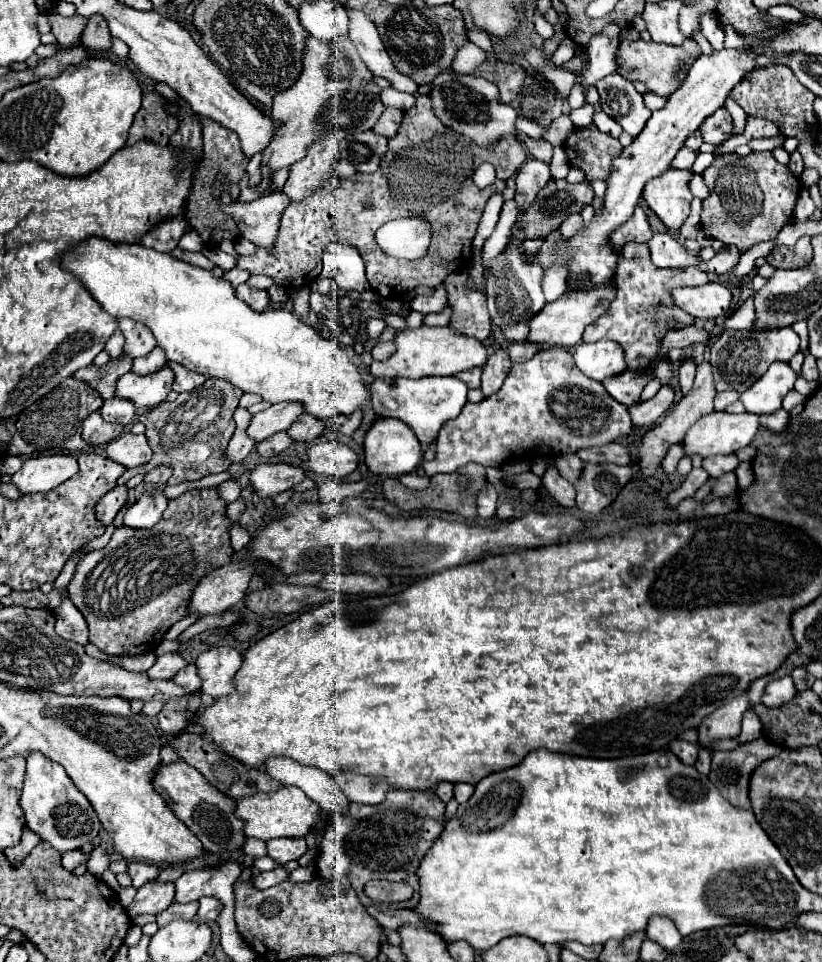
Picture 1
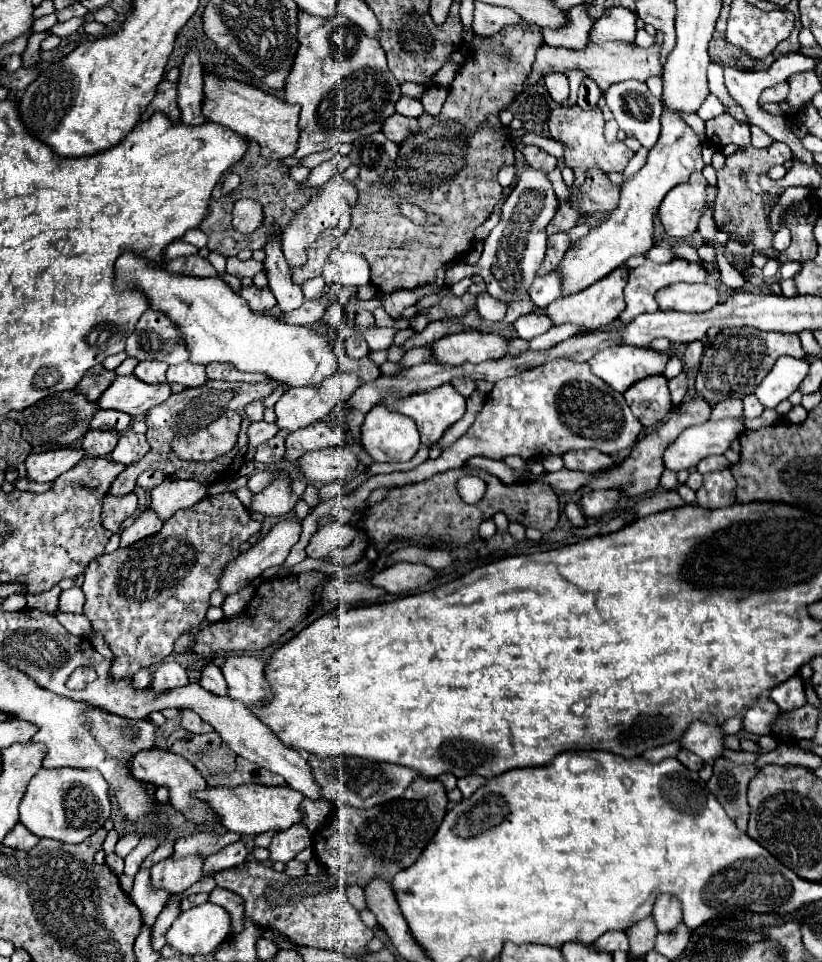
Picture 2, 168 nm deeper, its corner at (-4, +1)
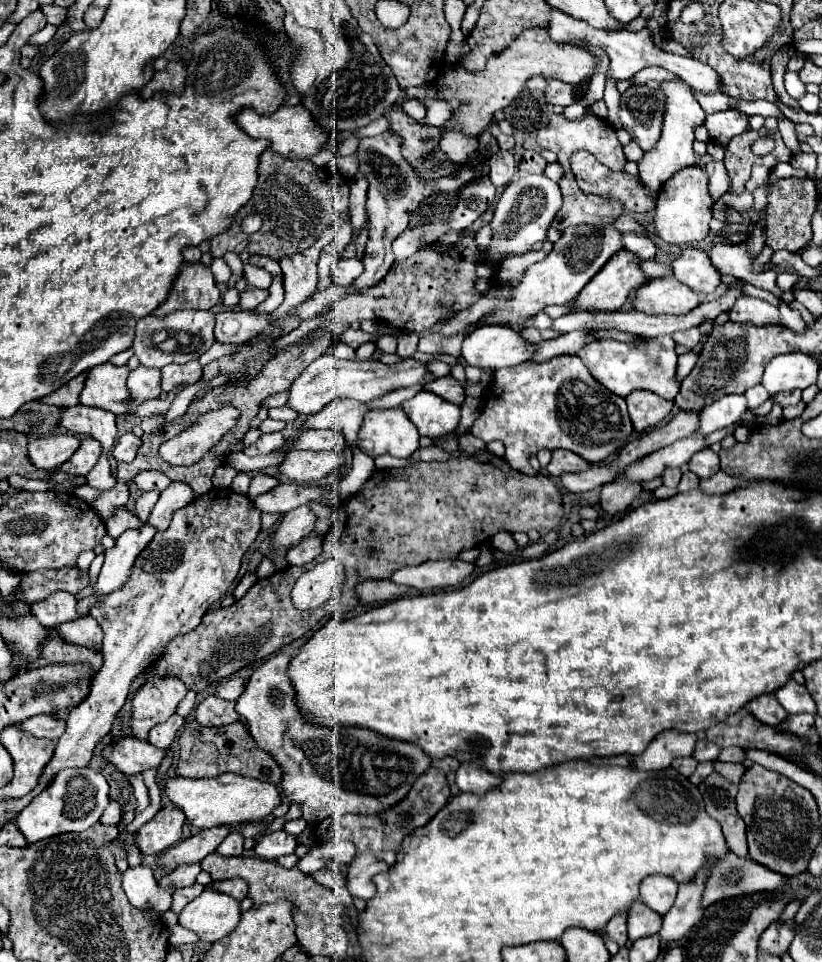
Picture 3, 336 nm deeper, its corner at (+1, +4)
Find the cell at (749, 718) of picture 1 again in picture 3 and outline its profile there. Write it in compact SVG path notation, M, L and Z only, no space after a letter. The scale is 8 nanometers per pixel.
M765 694L765 696L759 696L755 700L751 700L747 704L747 710L763 724L769 724L769 726L777 726L781 724L789 712L777 702L777 698L773 698L773 694Z

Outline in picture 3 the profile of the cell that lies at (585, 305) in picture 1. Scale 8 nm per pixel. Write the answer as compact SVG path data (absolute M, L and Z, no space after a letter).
M629 250L615 254L603 266L601 274L597 274L597 278L593 278L593 282L589 282L589 286L585 286L577 296L577 300L569 302L569 306L573 308L573 312L619 310L625 304L629 292L649 280L649 276L641 272L639 264L641 258L629 254Z

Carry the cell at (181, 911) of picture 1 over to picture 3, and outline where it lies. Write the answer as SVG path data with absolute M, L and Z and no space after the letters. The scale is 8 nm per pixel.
M193 884L193 886L187 886L187 888L179 888L179 890L173 894L171 912L181 914L181 910L183 910L193 898L197 898L203 890L205 890L205 886L201 886L201 884Z

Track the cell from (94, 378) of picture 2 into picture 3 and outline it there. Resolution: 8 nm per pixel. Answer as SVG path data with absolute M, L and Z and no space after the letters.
M87 372L79 374L77 378L73 378L71 382L67 382L65 386L61 386L59 390L55 390L53 394L45 396L41 402L45 402L45 404L55 404L55 406L59 406L59 408L69 408L69 406L79 404L77 400L79 400L79 392L81 392L81 388L83 388L83 384L85 384L85 376L87 376Z

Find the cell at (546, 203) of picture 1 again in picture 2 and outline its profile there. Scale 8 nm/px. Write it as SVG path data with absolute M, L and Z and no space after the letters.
M594 167L588 171L584 185L574 187L568 203L578 213L594 215L598 211L610 213L618 205L618 197L620 197L620 187L612 185L608 181L608 175L602 169Z

